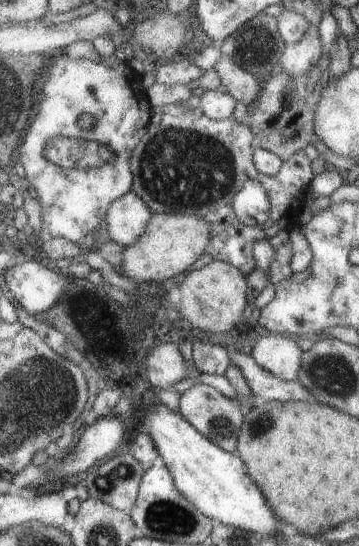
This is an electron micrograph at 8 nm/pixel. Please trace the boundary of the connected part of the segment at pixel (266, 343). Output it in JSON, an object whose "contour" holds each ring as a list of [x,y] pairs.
{"contour":[[[271,333],[258,337],[251,355],[261,368],[285,381],[298,381],[304,368],[304,351],[292,336]]]}

